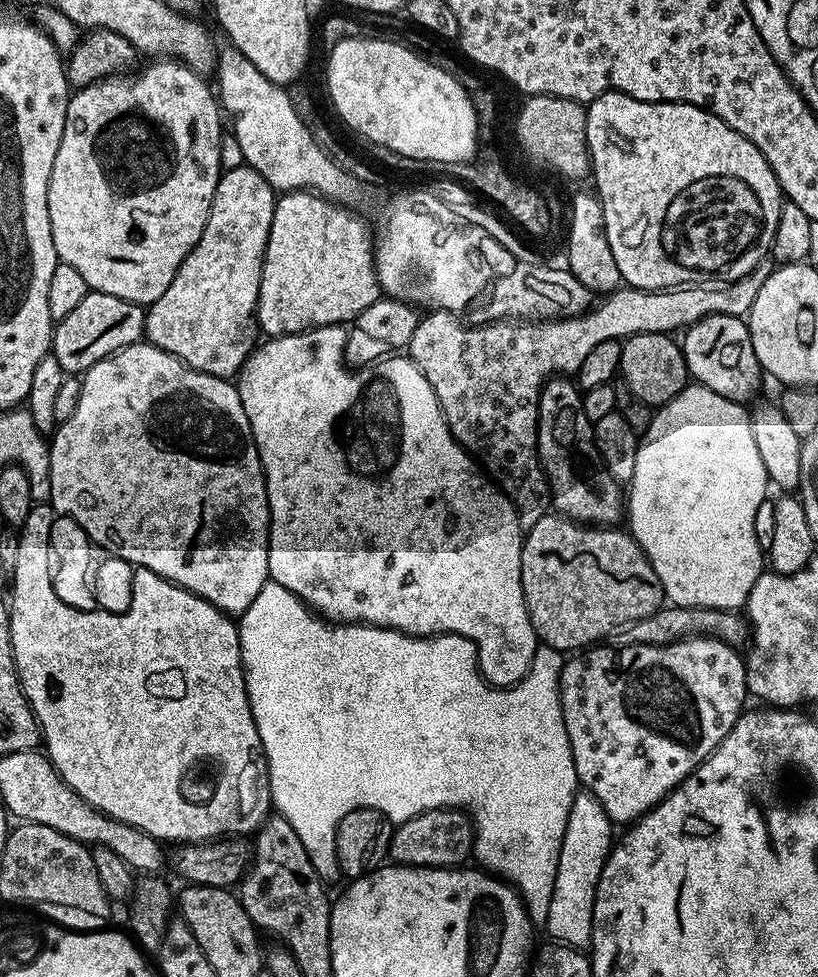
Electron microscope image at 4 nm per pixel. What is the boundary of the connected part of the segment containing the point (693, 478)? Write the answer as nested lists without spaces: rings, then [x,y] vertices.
[[[698,383],[696,392],[685,386],[666,407],[668,420],[684,420],[684,424],[668,428],[668,432],[656,436],[652,444],[641,443],[637,447],[634,474],[626,488],[627,527],[658,574],[664,588],[664,600],[669,605],[743,609],[754,582],[758,582],[766,568],[765,553],[754,534],[754,518],[770,489],[762,454],[758,454],[749,409],[743,403],[722,398],[709,388],[700,392]]]

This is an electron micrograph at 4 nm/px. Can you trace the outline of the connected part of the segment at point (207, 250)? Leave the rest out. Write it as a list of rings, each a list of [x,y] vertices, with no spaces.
[[[239,167],[229,172],[227,169],[221,175],[202,238],[190,250],[170,286],[166,286],[166,294],[147,305],[144,318],[147,343],[174,354],[194,370],[225,378],[235,377],[243,369],[245,360],[257,343],[256,303],[260,297],[260,275],[264,269],[264,251],[278,199],[270,182],[266,182],[258,170]]]

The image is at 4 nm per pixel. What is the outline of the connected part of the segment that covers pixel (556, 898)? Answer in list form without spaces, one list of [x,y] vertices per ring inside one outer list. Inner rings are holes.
[[[587,790],[577,791],[570,806],[570,818],[566,818],[566,834],[562,838],[562,852],[558,854],[558,874],[554,878],[554,892],[550,898],[546,929],[553,941],[571,944],[573,948],[587,949],[592,943],[592,915],[594,898],[598,890],[598,878],[614,843],[614,825],[609,820],[606,810]]]

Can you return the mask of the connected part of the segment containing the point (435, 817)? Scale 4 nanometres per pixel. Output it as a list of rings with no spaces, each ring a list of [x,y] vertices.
[[[435,808],[426,810],[406,822],[395,825],[392,833],[390,856],[397,864],[418,864],[425,868],[448,868],[465,863],[467,856],[474,852],[474,825],[472,817],[459,808]]]

